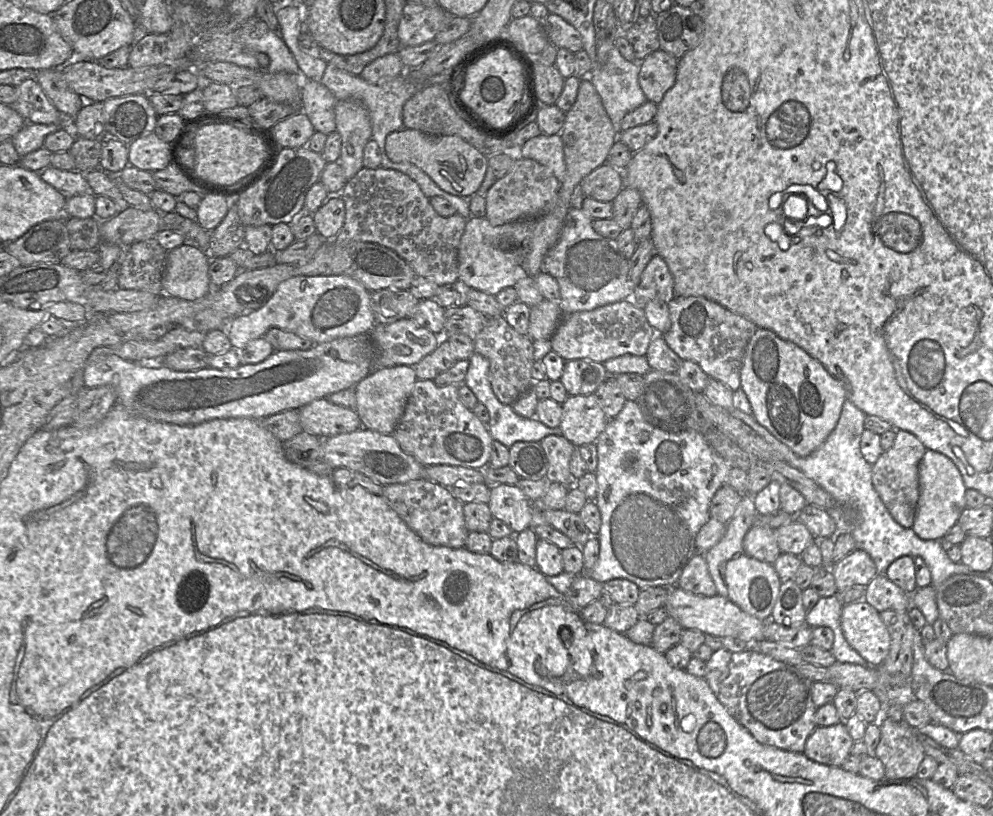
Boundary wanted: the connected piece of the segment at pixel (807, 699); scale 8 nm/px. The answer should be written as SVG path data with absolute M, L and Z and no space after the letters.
M722 647L706 662L704 679L720 703L759 743L791 752L804 751L808 737L817 727L815 714L818 707L812 700L813 682L795 666L752 649L731 652Z

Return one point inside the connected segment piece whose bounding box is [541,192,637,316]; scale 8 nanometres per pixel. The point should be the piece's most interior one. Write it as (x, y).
(591, 271)

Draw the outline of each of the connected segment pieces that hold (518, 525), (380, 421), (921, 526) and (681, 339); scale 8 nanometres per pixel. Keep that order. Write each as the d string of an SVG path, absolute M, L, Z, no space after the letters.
M516 485L490 486L487 504L492 516L507 524L515 534L531 526L533 503Z
M397 365L371 372L354 386L356 412L362 427L382 434L393 435L404 414L408 398L414 388L417 377L414 367Z
M931 449L925 450L919 463L918 474L920 494L912 530L923 540L942 540L967 508L967 488L955 464L945 455Z
M702 296L674 297L668 306L671 327L663 334L668 346L683 360L697 363L709 378L722 382L732 391L739 390L746 346L759 327L747 318Z

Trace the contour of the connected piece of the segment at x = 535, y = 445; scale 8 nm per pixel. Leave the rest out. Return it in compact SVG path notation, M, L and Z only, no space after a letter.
M515 442L509 447L508 465L520 478L539 480L546 477L548 460L540 442Z

